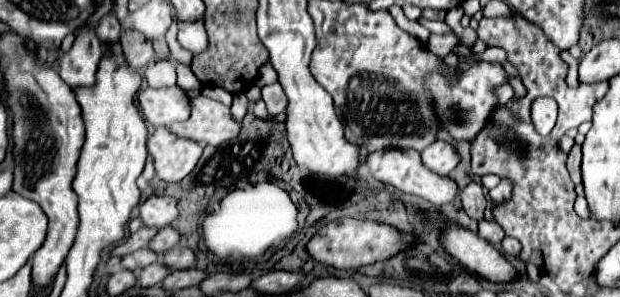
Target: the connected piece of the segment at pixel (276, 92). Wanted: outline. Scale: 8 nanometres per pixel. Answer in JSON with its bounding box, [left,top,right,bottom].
[261,84,287,114]

